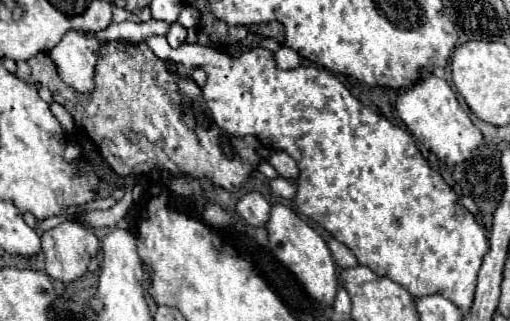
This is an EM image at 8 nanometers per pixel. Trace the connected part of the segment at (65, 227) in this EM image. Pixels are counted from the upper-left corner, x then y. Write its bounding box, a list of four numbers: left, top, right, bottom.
[42,221,100,283]

